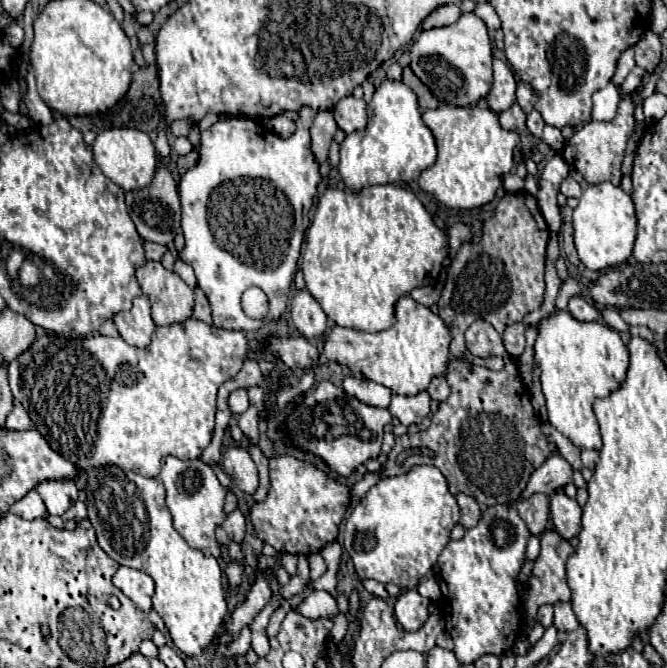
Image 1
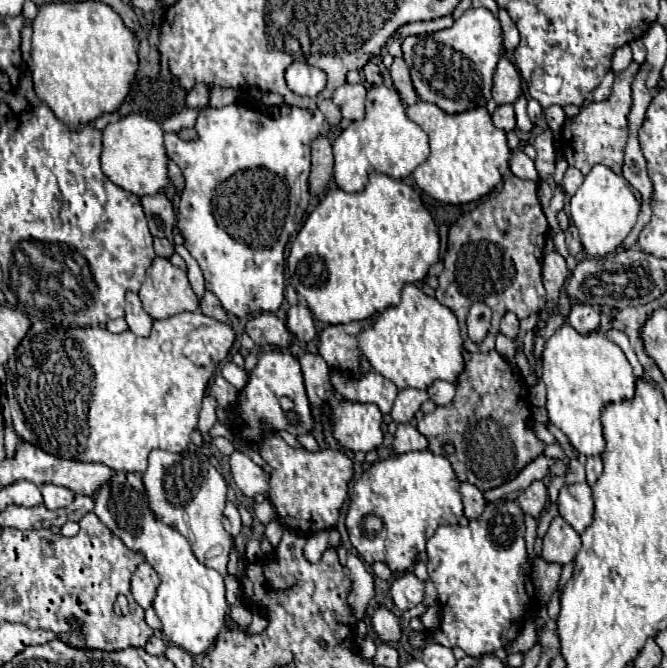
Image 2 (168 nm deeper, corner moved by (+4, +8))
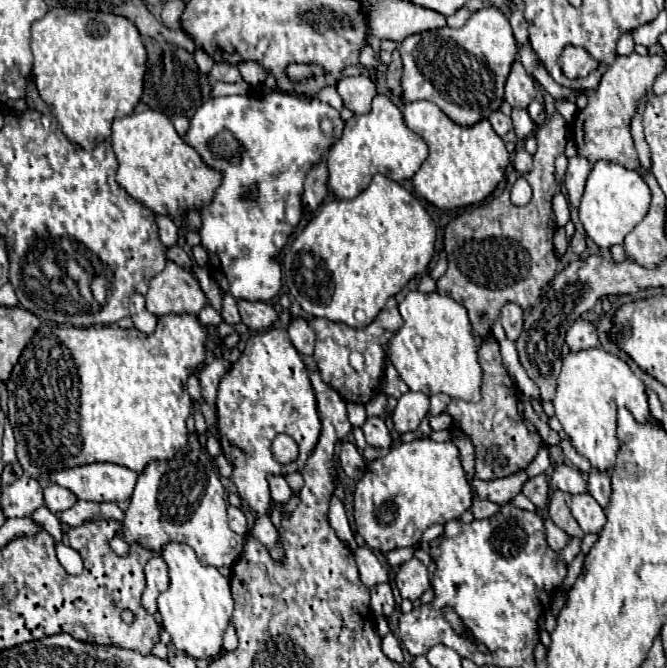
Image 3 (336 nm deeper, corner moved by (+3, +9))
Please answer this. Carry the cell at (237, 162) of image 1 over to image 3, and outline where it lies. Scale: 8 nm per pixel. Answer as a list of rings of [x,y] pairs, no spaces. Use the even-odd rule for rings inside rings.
[[[280,89],[268,91],[264,97],[250,95],[232,95],[232,97],[212,97],[208,99],[192,117],[192,127],[184,137],[206,161],[206,165],[224,171],[224,179],[214,195],[210,207],[202,209],[202,247],[210,255],[210,267],[216,283],[224,293],[234,295],[236,299],[262,299],[270,301],[278,295],[282,287],[282,271],[280,271],[280,251],[284,249],[288,235],[300,223],[302,217],[302,185],[308,171],[318,165],[326,151],[338,141],[342,135],[344,121],[340,113],[312,97],[300,97],[292,93],[284,93]],[[230,131],[242,145],[240,163],[234,165],[224,157],[212,157],[210,141],[212,133]]]

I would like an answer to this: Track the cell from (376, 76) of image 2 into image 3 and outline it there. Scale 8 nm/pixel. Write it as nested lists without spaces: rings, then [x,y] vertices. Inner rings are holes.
[[[366,43],[366,47],[362,45],[362,51],[360,51],[360,63],[370,71],[370,75],[372,77],[376,77],[378,75],[378,71],[376,71],[376,65],[378,65],[378,57],[376,57],[376,53],[372,51],[372,47]]]

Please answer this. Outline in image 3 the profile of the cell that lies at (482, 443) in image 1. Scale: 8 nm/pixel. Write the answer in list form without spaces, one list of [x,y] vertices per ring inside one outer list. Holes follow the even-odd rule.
[[[482,343],[480,345],[480,365],[484,373],[482,381],[482,399],[478,403],[452,401],[446,413],[452,415],[454,423],[470,435],[476,447],[476,477],[490,481],[514,475],[524,471],[536,457],[538,449],[544,445],[538,433],[526,429],[522,415],[518,413],[518,391],[514,381],[510,379],[506,367],[502,365],[498,343]]]

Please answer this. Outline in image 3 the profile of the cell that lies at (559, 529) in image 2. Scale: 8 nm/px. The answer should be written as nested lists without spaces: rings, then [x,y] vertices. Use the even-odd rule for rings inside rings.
[[[554,491],[552,497],[550,497],[550,503],[548,503],[550,519],[552,519],[560,529],[564,529],[570,537],[584,537],[582,529],[578,527],[576,519],[574,519],[572,513],[570,513],[570,499],[572,499],[570,493],[566,493],[566,491]]]

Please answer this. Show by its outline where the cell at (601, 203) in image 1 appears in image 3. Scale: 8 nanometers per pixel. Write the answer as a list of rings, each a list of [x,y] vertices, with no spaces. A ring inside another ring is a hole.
[[[596,161],[586,183],[580,203],[580,221],[588,237],[600,247],[608,249],[622,243],[624,237],[646,217],[650,207],[650,189],[638,171],[626,169],[612,161]]]

